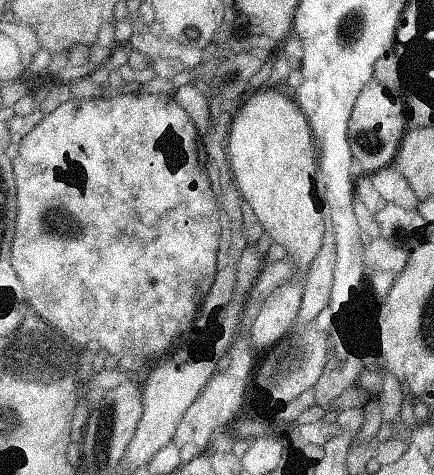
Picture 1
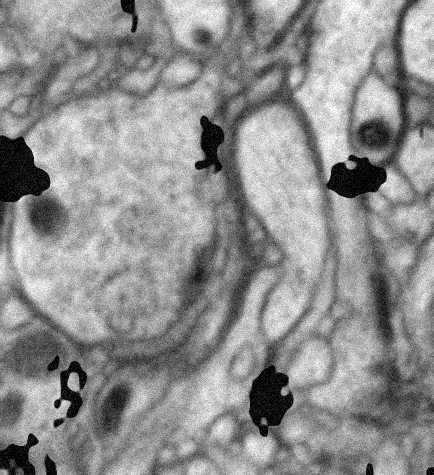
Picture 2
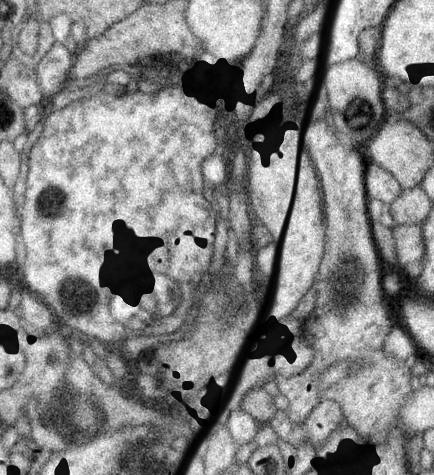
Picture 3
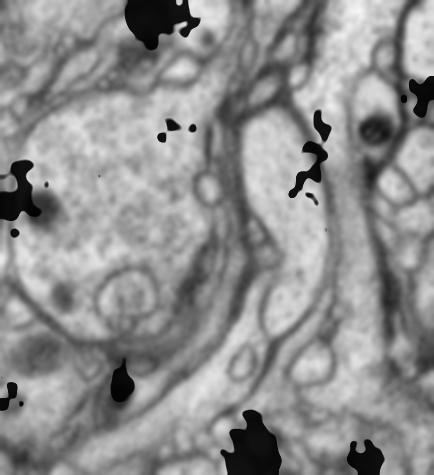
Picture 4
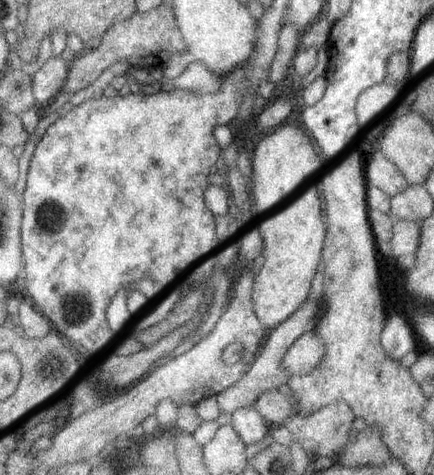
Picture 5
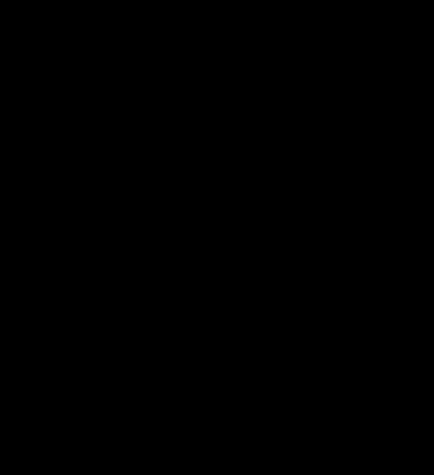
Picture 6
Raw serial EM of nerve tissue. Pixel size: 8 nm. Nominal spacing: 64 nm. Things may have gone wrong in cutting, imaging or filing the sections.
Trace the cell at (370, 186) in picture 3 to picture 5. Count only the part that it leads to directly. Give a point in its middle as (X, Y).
(385, 175)

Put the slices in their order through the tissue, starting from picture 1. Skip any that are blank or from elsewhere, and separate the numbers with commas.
1, 2, 4, 5, 3

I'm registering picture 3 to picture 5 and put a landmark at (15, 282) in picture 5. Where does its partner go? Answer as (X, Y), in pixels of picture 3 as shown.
(12, 273)

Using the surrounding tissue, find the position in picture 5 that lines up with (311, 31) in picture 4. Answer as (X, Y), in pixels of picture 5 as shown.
(325, 48)

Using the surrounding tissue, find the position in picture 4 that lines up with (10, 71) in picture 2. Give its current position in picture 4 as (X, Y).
(10, 71)

